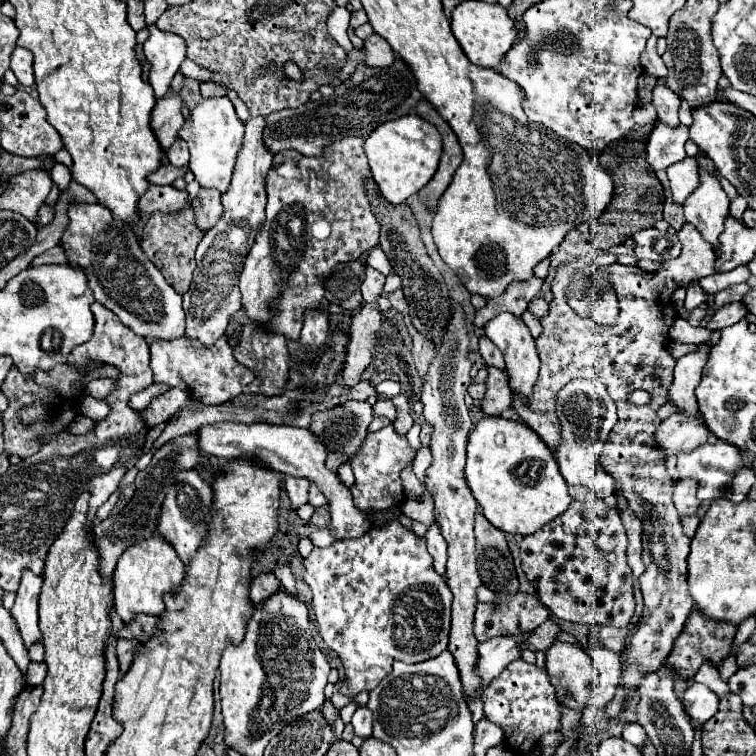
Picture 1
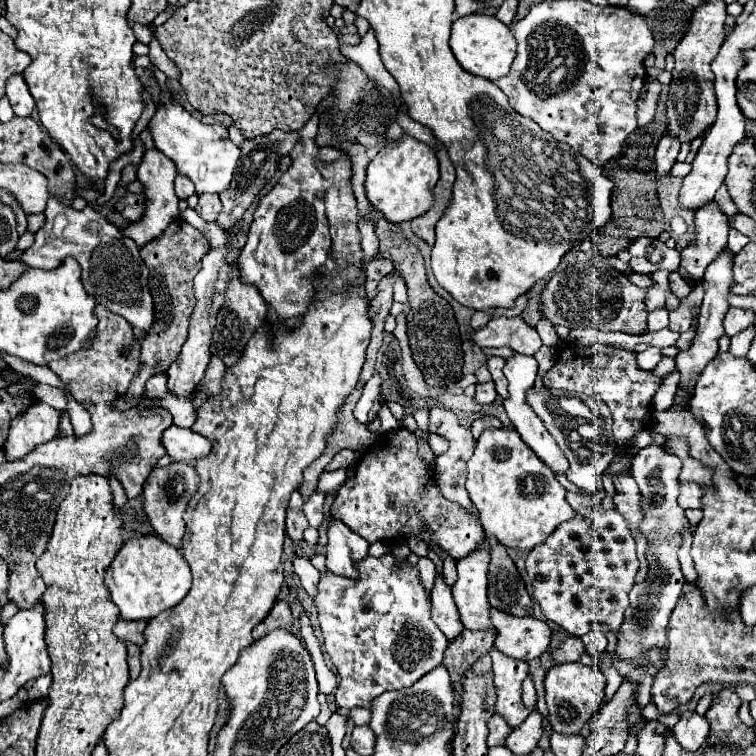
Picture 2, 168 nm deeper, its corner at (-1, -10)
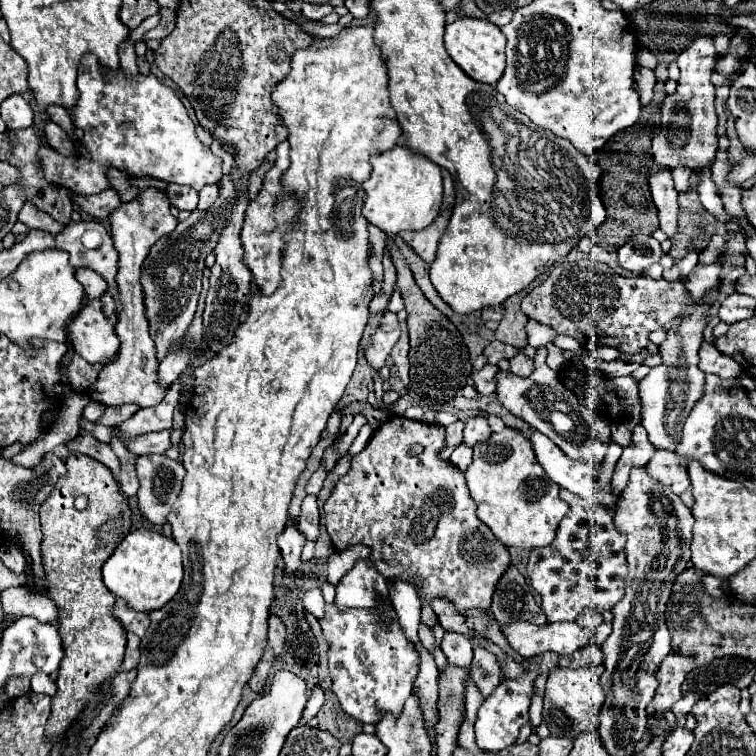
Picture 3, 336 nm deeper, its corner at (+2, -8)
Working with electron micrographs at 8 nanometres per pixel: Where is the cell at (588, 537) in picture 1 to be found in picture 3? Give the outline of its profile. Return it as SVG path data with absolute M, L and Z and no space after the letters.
M559 491L561 499L569 503L567 515L561 519L557 535L553 543L549 543L545 549L533 549L527 573L531 577L533 589L541 595L543 613L547 621L575 621L575 617L589 605L595 605L599 611L609 611L621 597L625 595L625 573L627 573L627 561L625 561L625 539L621 533L617 533L613 525L613 515L607 509L601 509L599 505L591 505L589 501L581 501L581 497Z

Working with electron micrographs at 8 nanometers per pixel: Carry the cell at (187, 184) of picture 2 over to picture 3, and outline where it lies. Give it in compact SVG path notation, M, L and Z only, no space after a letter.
M169 185L167 193L169 193L169 203L179 211L193 211L197 207L199 197L195 189L189 189L185 185Z

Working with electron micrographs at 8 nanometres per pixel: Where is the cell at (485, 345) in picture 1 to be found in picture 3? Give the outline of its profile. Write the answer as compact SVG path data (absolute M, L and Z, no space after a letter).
M545 346L537 348L536 356L533 359L535 371L527 379L517 377L513 373L499 371L497 399L515 417L527 421L533 429L539 429L539 433L547 435L569 457L599 465L605 457L605 451L607 451L607 445L611 439L609 421L577 401L577 397L559 381L557 373L547 367L546 357L547 348Z

